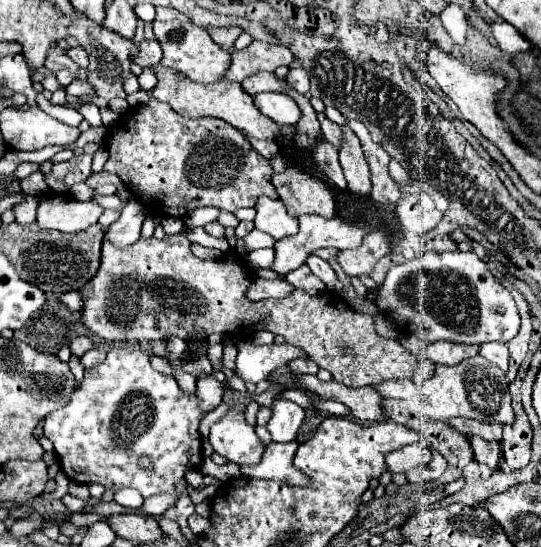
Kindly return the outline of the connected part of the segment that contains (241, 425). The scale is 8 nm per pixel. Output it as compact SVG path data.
M228 409L228 413L210 427L212 449L236 465L256 465L264 455L264 443L244 413Z

